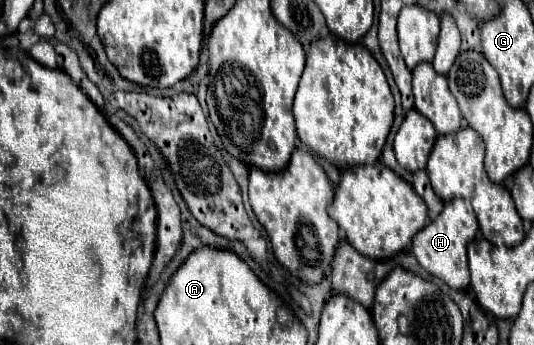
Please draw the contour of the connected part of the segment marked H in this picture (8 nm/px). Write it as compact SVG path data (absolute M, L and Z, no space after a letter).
M452 199L444 205L440 217L436 221L430 221L422 231L418 231L412 239L412 253L422 269L426 269L430 275L442 279L448 287L464 291L470 285L470 273L468 273L468 259L466 259L466 247L478 233L478 221L472 211L472 205L460 199Z

